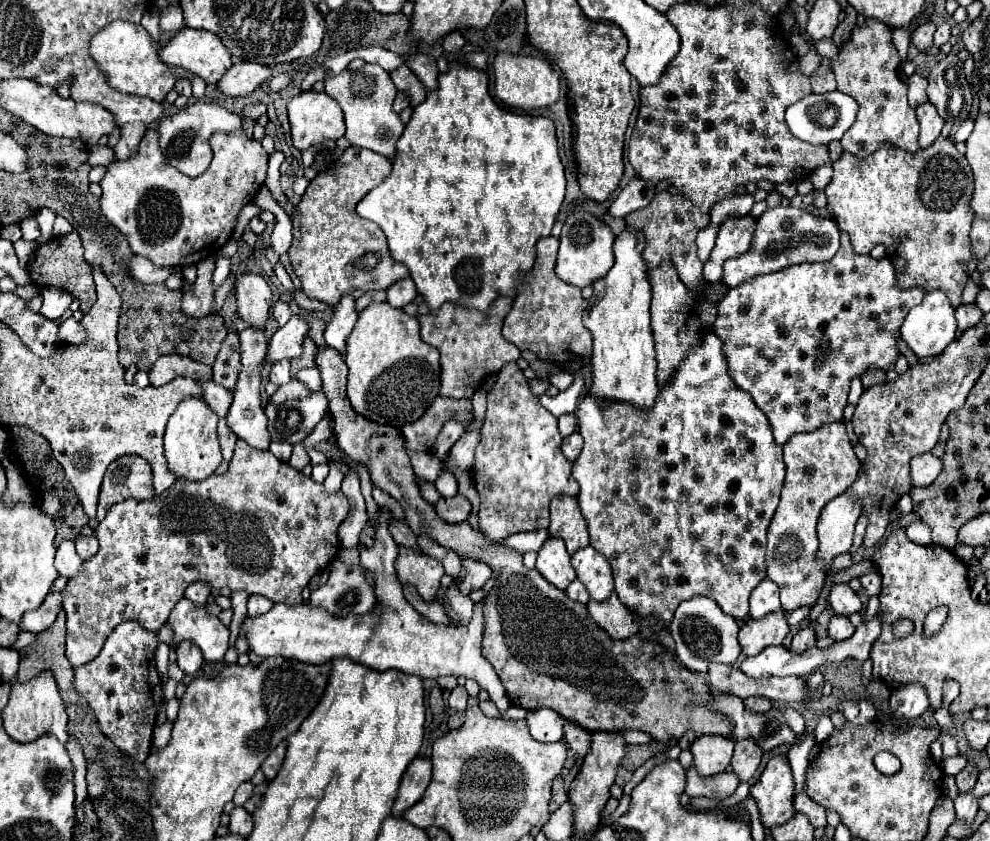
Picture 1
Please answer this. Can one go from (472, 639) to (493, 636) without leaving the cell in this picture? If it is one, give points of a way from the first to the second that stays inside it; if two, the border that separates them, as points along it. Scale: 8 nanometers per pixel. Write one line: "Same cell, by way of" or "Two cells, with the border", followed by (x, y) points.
Two cells, with the border (483, 601), (485, 626), (482, 652), (484, 658), (492, 663), (500, 682), (504, 685), (511, 705)

